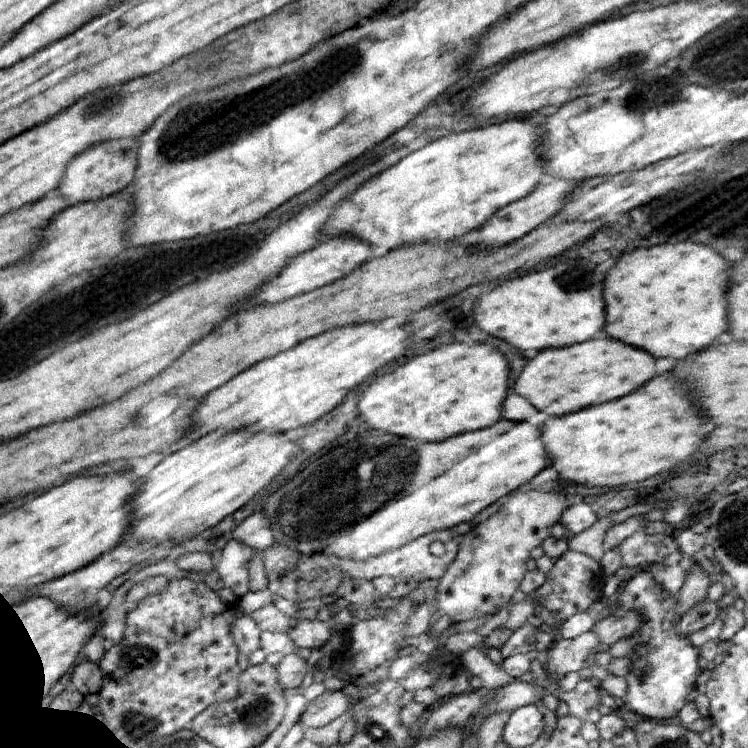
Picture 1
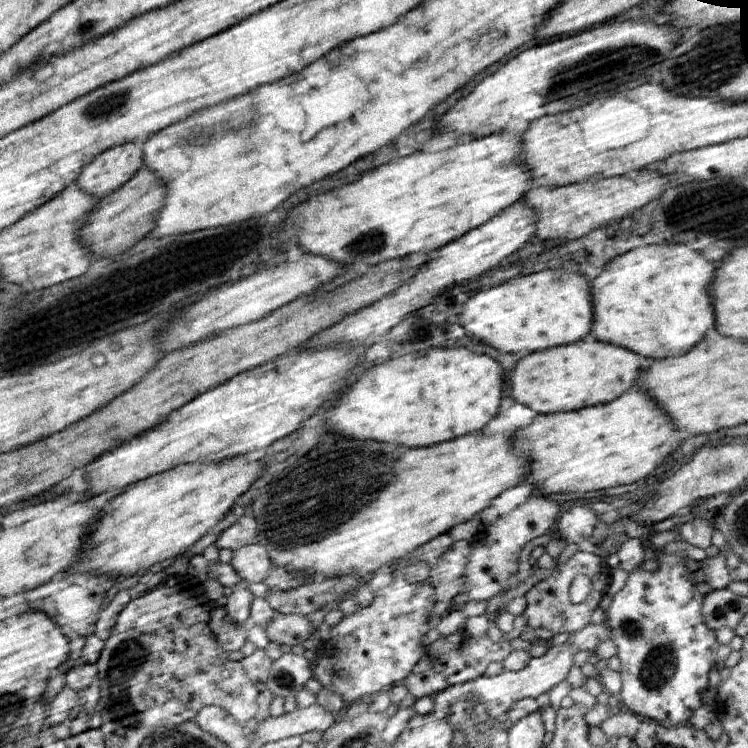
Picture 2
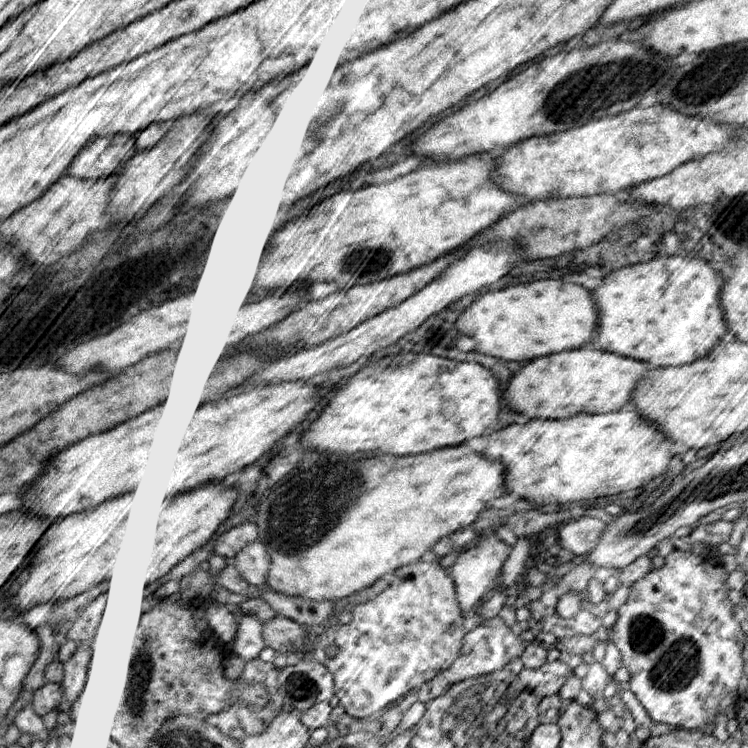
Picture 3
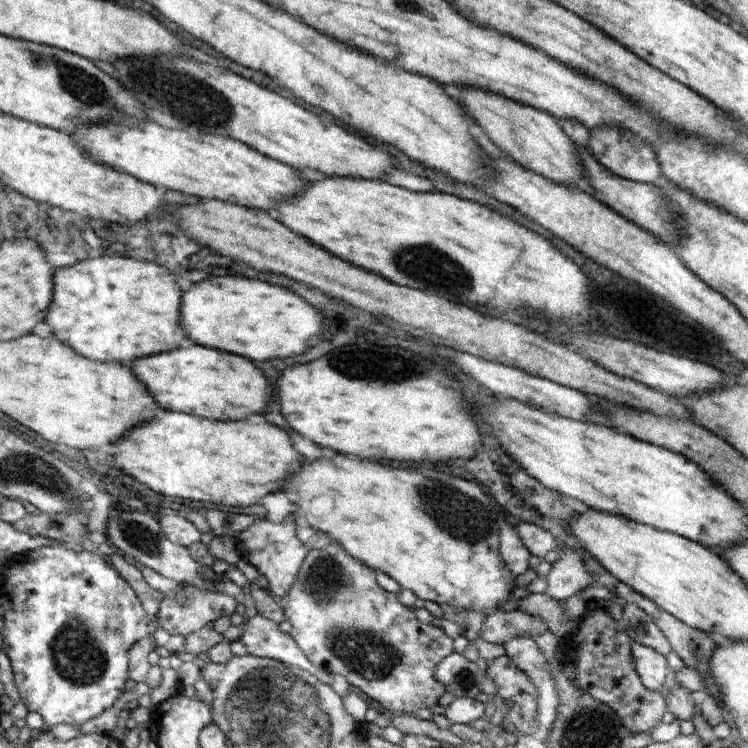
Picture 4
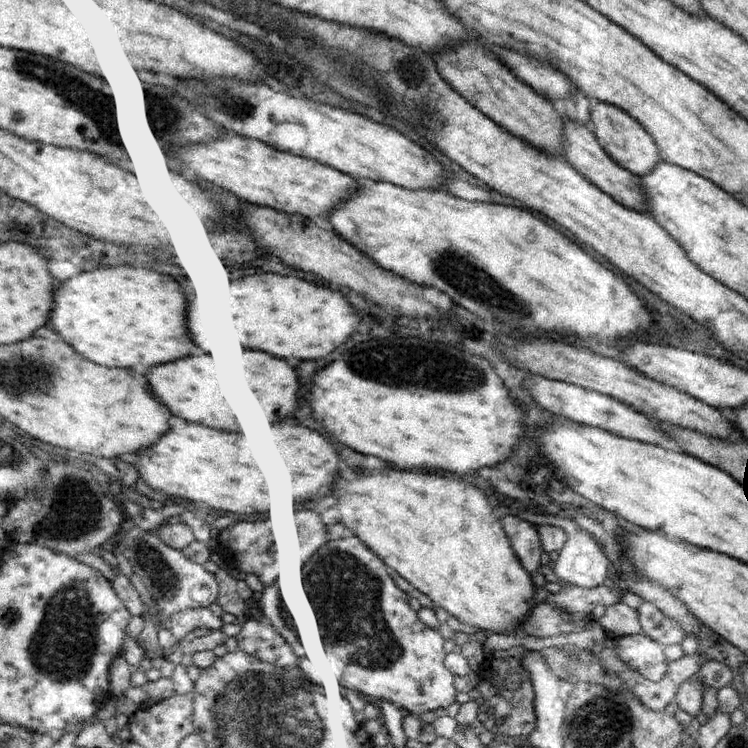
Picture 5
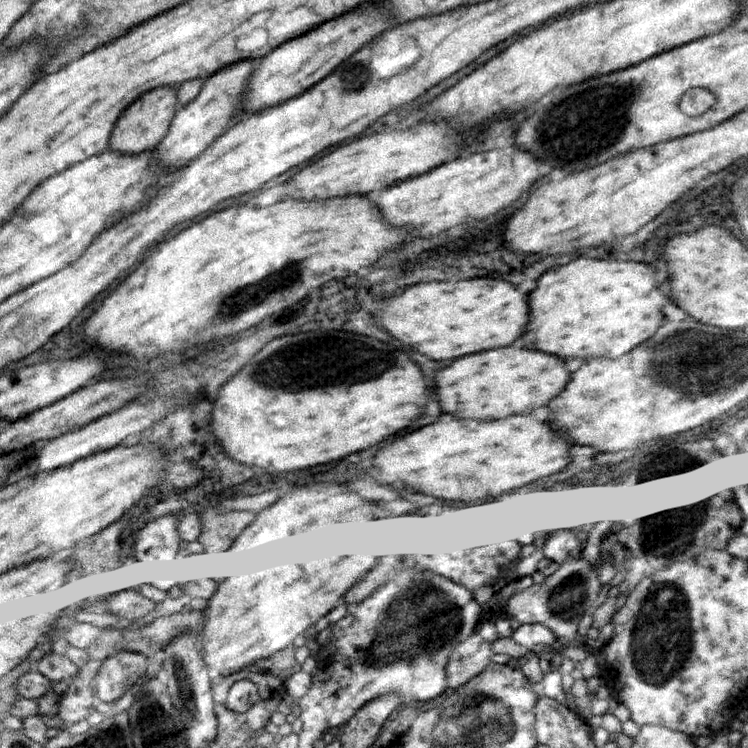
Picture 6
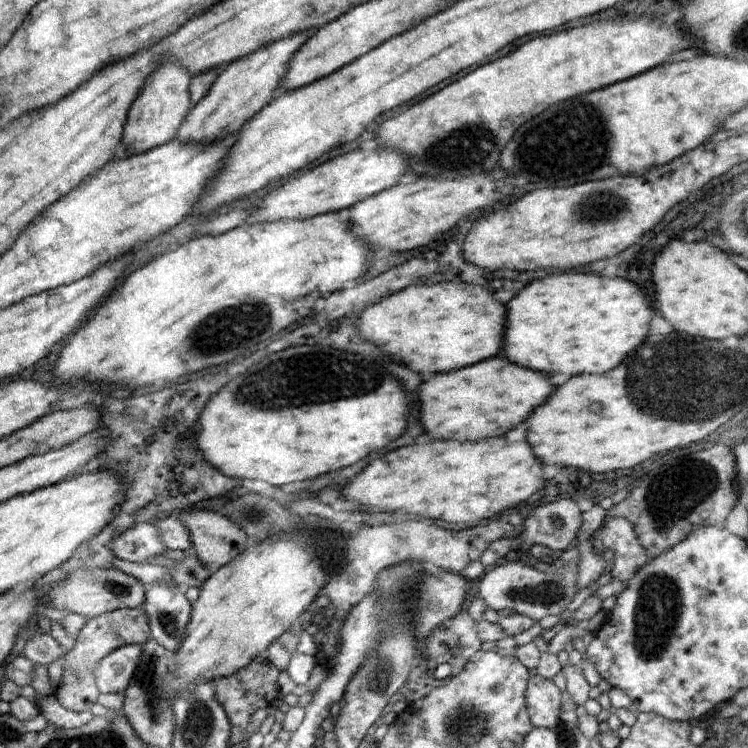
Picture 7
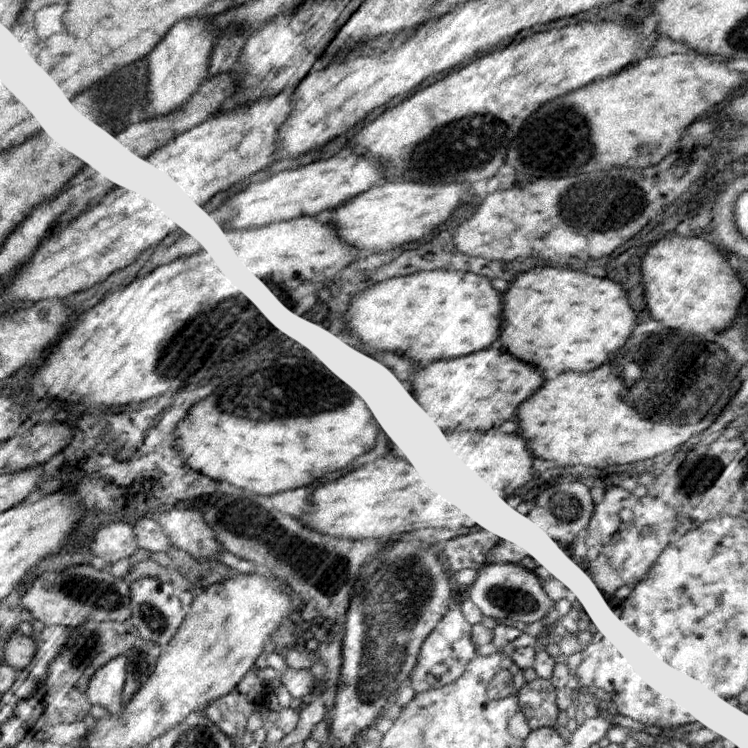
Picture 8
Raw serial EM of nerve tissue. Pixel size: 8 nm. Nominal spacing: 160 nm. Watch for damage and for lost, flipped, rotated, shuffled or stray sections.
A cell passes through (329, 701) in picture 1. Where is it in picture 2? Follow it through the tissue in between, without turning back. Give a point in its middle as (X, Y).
(299, 721)

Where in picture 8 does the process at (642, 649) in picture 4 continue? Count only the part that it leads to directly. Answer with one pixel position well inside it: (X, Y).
(106, 688)

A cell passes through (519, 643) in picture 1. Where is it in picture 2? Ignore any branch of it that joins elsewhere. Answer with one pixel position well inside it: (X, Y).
(459, 659)

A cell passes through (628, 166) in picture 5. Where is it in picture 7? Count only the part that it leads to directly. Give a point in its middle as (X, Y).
(155, 117)

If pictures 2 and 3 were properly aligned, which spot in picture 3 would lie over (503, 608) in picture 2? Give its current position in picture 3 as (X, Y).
(516, 613)

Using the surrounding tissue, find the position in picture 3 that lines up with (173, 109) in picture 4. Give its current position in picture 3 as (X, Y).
(590, 115)

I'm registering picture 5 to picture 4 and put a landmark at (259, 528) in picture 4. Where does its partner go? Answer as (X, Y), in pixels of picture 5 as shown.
(249, 531)

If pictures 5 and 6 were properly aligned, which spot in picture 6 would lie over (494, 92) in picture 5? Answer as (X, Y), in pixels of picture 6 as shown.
(268, 93)

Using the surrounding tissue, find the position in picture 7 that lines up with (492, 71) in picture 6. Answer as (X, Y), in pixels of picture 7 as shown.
(493, 76)

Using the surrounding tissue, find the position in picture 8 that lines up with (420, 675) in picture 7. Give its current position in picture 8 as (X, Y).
(418, 677)

